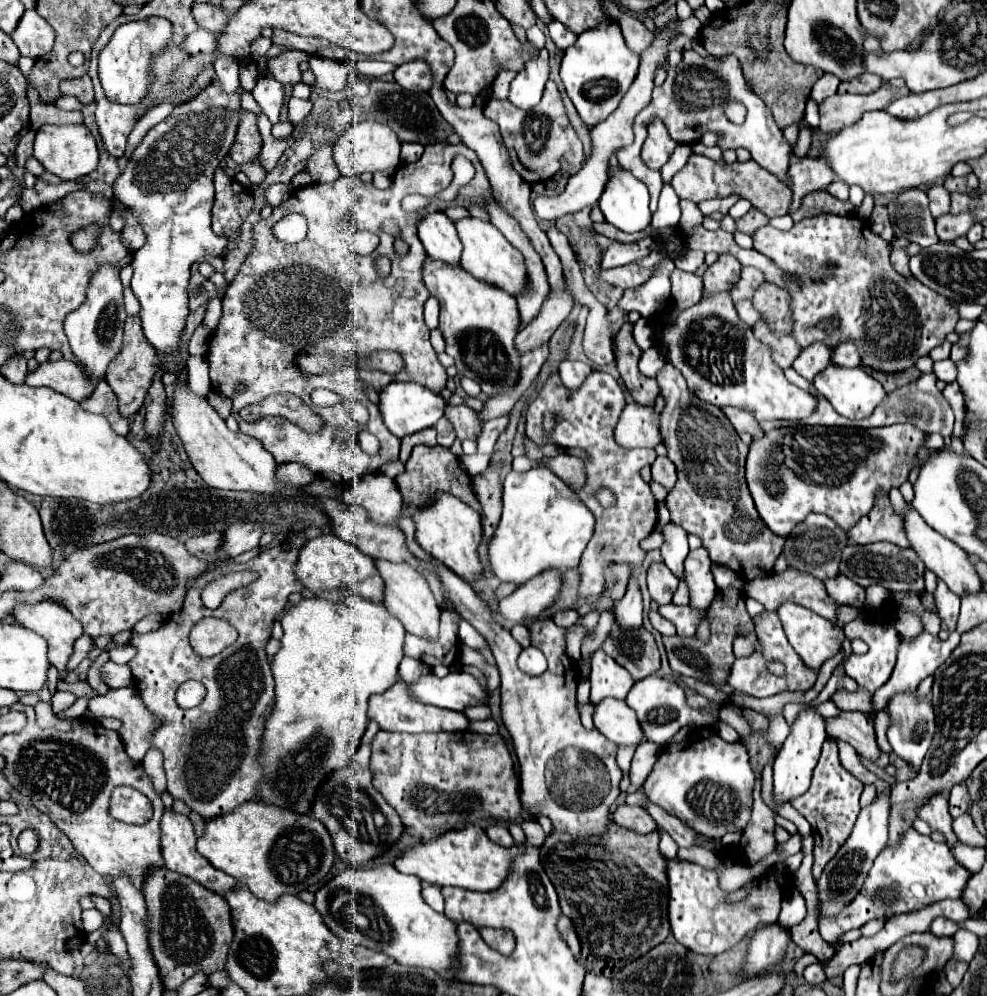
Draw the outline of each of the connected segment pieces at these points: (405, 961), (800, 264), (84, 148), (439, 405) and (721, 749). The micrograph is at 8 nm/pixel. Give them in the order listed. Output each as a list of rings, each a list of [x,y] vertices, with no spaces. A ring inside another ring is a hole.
[[[388,863],[372,867],[348,865],[332,877],[314,895],[314,907],[322,915],[328,929],[338,937],[338,927],[346,931],[346,939],[370,949],[384,951],[400,965],[428,967],[450,979],[450,969],[456,963],[458,935],[454,921],[436,913],[420,893],[420,879],[402,875]]]
[[[818,215],[794,223],[790,231],[774,229],[772,225],[760,227],[754,233],[754,249],[770,257],[780,269],[792,273],[798,279],[798,289],[790,291],[792,295],[792,311],[794,311],[794,329],[792,337],[800,347],[808,347],[814,341],[824,341],[830,347],[836,347],[842,339],[854,339],[858,343],[862,365],[868,365],[876,371],[904,371],[914,365],[914,361],[922,355],[928,355],[930,349],[940,345],[946,335],[954,329],[958,321],[958,313],[950,299],[930,291],[926,285],[916,281],[914,277],[904,279],[898,275],[890,263],[888,243],[872,233],[870,223],[862,221],[854,215]],[[828,317],[840,317],[840,331],[822,331],[816,325]]]
[[[84,123],[80,125],[42,125],[36,133],[34,157],[46,167],[46,171],[58,175],[64,181],[70,181],[70,179],[80,179],[96,169],[98,147],[96,147],[94,135]]]
[[[392,381],[386,387],[380,389],[380,401],[378,401],[378,409],[382,413],[382,419],[388,427],[390,433],[394,433],[396,437],[406,437],[410,433],[422,431],[426,427],[434,427],[436,421],[444,415],[444,399],[432,391],[428,391],[426,387],[418,385],[418,383],[400,383],[400,381]]]
[[[706,729],[706,737],[696,737],[696,743],[684,741],[668,745],[654,763],[654,769],[644,783],[644,791],[652,803],[658,803],[696,833],[720,839],[730,831],[744,831],[748,825],[752,815],[754,781],[750,757],[742,743],[726,743],[716,731]]]

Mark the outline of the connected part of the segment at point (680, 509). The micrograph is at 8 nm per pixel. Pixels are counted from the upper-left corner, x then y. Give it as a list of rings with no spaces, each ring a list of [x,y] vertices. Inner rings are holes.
[[[670,363],[658,373],[656,381],[666,403],[660,413],[662,443],[678,471],[678,481],[666,497],[672,521],[684,531],[698,535],[716,565],[730,567],[742,579],[770,575],[774,559],[782,553],[784,537],[774,535],[762,523],[746,487],[744,463],[748,447],[722,409],[696,399],[686,387],[682,373]]]

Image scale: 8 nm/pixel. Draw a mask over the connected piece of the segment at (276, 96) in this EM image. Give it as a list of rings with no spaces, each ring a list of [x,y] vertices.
[[[262,71],[256,87],[252,89],[252,95],[260,105],[262,113],[270,119],[270,123],[278,123],[278,113],[284,99],[282,83],[278,83],[272,75],[268,75],[268,71]]]

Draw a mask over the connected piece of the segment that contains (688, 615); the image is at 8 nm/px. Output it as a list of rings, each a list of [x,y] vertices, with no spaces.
[[[664,605],[658,609],[662,617],[666,617],[668,621],[672,621],[678,629],[680,637],[694,637],[698,621],[700,621],[700,613],[690,609],[690,607],[676,607],[676,605]]]

